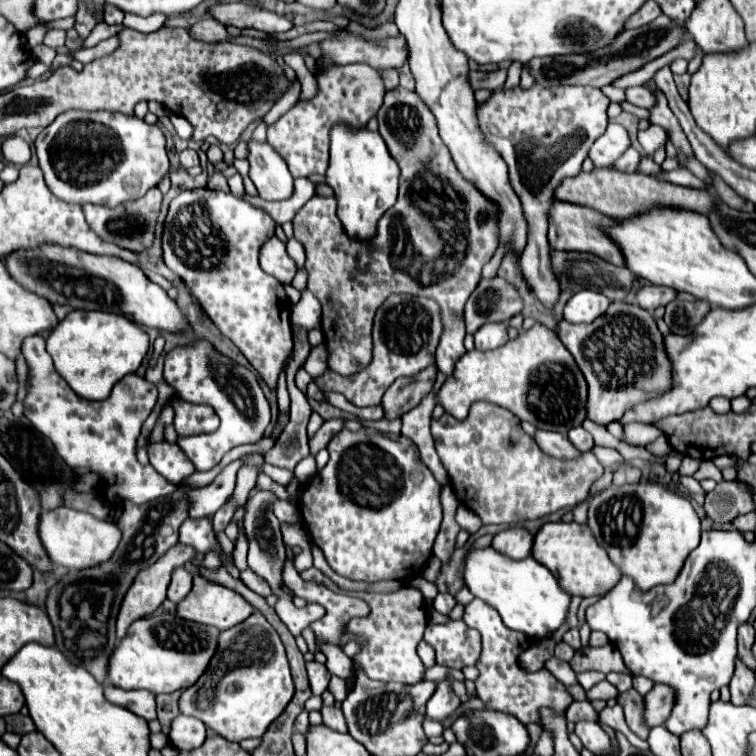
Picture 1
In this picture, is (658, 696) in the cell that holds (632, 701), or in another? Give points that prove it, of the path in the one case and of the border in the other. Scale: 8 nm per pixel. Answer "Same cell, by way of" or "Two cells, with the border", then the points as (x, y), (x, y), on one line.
Two cells, with the border (644, 696), (645, 723), (651, 729)

